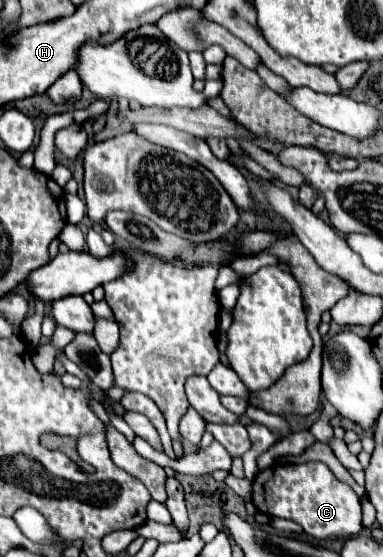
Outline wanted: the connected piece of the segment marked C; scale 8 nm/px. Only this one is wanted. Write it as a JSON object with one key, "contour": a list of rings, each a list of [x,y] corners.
{"contour":[[[324,462],[276,464],[260,470],[252,484],[252,502],[258,512],[286,518],[302,526],[316,540],[348,540],[362,530],[362,506],[358,494],[340,482]]]}

